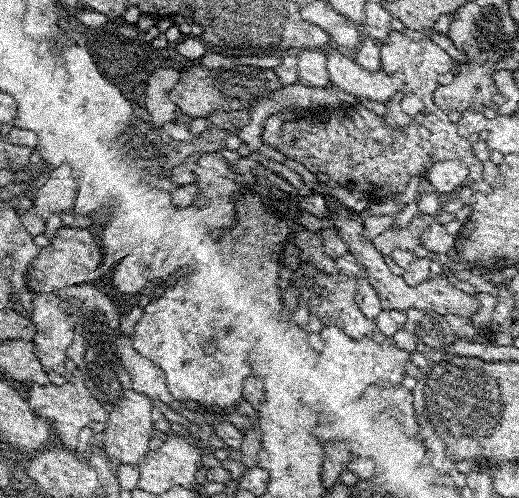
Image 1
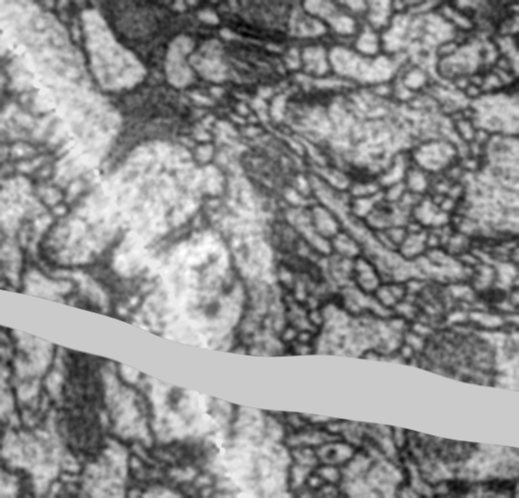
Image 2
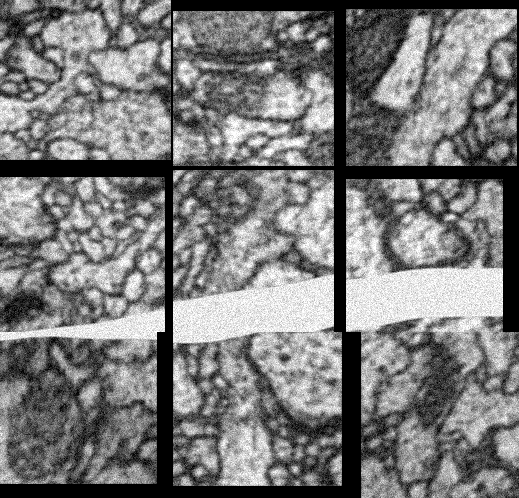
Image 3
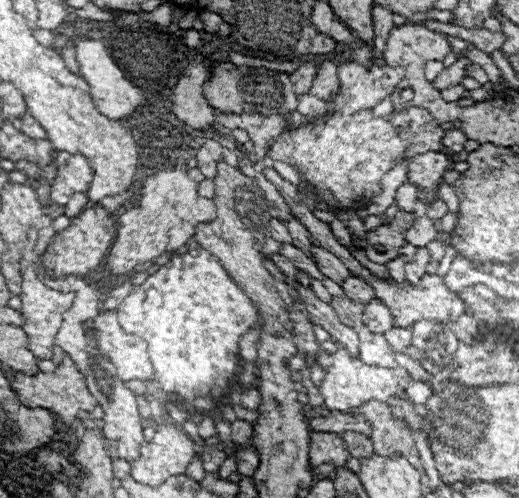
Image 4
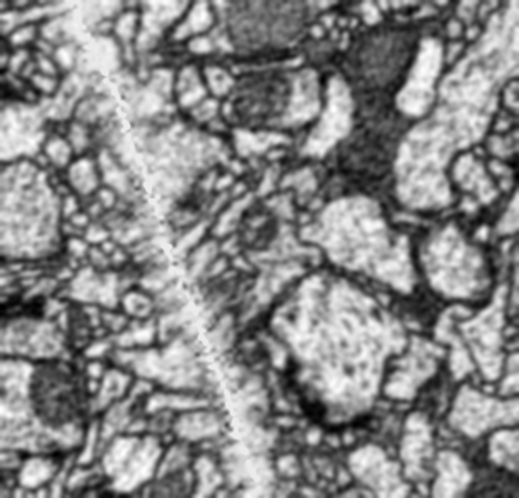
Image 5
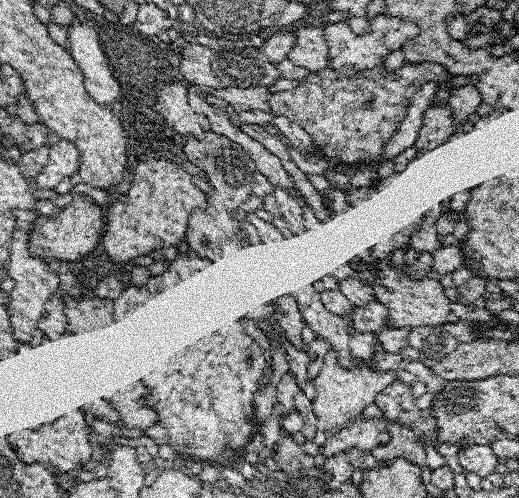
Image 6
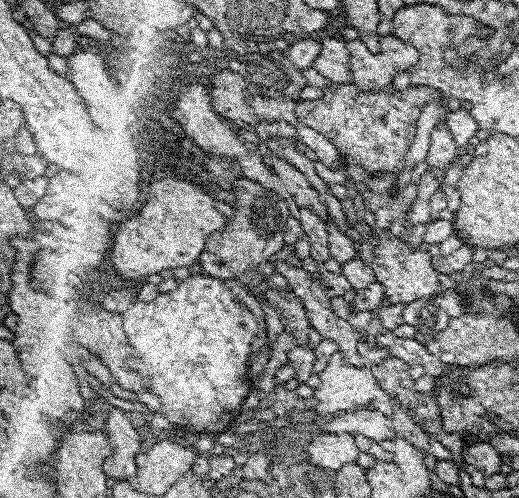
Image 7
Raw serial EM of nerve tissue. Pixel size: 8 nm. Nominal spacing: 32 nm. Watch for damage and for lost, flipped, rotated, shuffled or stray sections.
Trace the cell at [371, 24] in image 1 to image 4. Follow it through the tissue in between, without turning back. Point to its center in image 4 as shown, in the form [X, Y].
[384, 24]

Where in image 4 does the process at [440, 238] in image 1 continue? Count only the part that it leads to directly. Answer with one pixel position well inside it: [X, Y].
[423, 232]

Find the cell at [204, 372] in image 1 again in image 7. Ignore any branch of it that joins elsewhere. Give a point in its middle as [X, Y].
[192, 347]

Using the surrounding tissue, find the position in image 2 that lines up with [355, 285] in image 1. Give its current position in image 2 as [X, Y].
[350, 264]

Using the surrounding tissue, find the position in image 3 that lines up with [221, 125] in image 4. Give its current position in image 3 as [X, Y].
[283, 133]

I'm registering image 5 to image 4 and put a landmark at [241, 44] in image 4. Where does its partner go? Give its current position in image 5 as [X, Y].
[295, 43]

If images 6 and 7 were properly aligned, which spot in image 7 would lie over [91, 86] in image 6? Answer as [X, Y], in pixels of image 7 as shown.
[98, 116]

